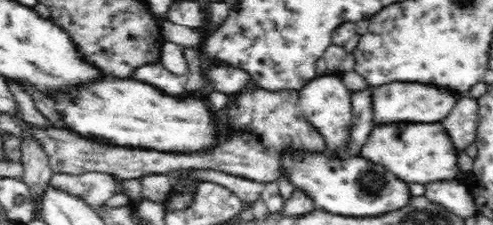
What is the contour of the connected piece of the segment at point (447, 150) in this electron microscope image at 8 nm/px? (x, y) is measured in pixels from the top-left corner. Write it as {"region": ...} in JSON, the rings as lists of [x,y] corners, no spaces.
{"region":[[[377,121],[366,134],[359,154],[372,162],[385,166],[401,181],[421,183],[433,180],[462,180],[455,167],[457,154],[454,152],[449,135],[440,121],[405,122]]]}

